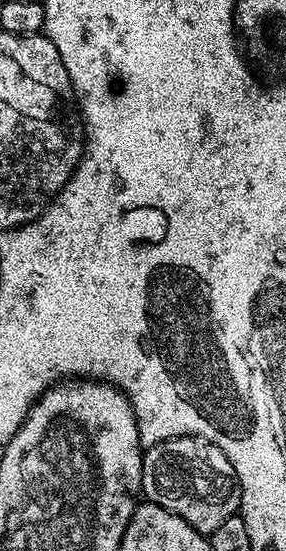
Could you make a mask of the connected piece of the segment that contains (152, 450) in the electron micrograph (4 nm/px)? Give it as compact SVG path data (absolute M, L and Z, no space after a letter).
M170 438L156 446L146 447L143 456L143 484L141 494L146 501L156 502L161 508L181 516L197 532L210 535L229 516L239 513L241 504L241 487L237 480L237 472L233 472L233 464L213 443L204 438Z

